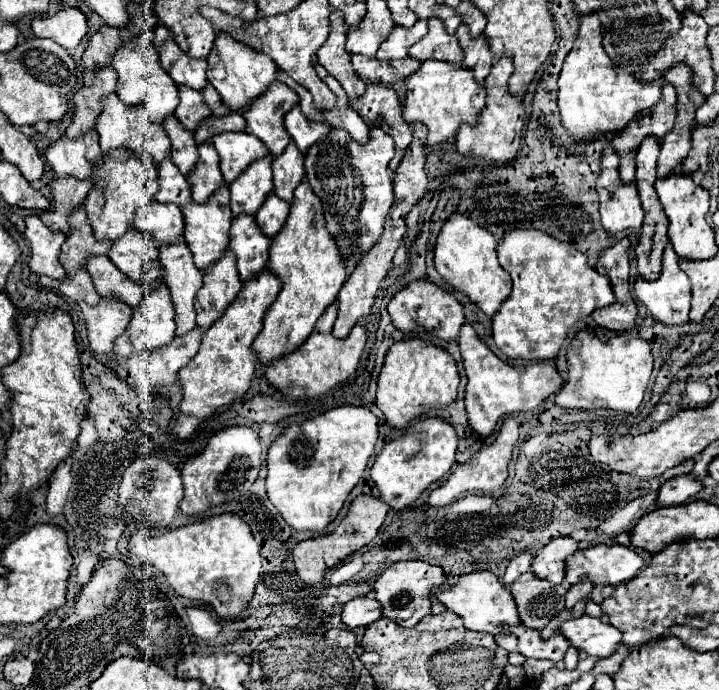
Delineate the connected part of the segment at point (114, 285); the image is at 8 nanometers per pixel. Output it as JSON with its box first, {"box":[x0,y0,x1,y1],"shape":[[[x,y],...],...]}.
{"box":[86,256,144,308],"shape":[[[88,256],[86,270],[90,272],[100,296],[116,296],[132,308],[136,308],[136,304],[144,298],[142,284],[132,282],[126,274],[122,274],[108,256]]]}

